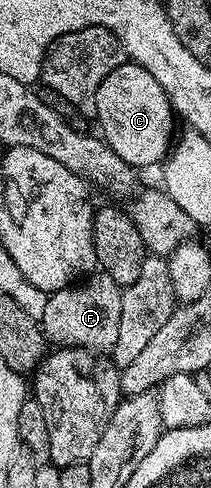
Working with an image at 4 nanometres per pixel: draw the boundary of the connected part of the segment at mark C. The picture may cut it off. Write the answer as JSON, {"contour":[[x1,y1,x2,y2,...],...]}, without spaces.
{"contour":[[133,63,116,67,100,83,95,95,96,123,102,128,100,136,112,147,112,151,116,151,116,155,120,155,120,159,124,159,124,163,143,167,142,165,156,163,158,165,166,160,172,149,172,138,175,136,176,114,164,87,160,87,160,83,145,67]]}

